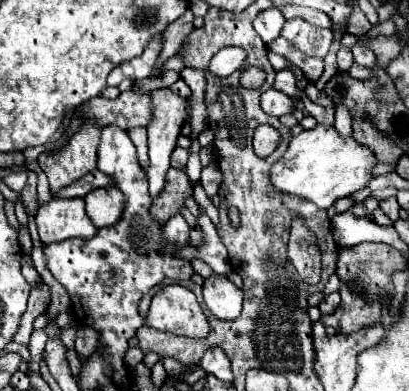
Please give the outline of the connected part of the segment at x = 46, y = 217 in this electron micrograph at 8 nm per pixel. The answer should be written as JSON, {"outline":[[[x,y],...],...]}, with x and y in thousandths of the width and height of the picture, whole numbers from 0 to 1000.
{"outline":[[[125,506],[90,537],[86,568],[105,624],[164,609],[227,609],[237,593],[208,547],[203,506]]]}

